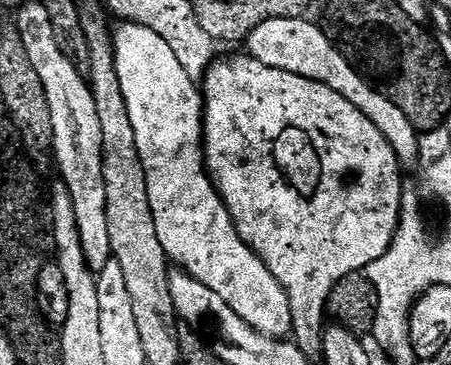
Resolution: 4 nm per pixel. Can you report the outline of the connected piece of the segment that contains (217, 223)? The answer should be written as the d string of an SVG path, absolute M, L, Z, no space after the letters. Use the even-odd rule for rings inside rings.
M123 22L121 26L122 28L119 31L117 28L112 35L114 41L114 64L116 65L116 73L120 77L120 89L124 97L124 105L128 105L128 117L132 117L132 129L136 133L136 149L140 153L140 161L144 165L144 173L148 181L148 201L152 205L152 217L156 217L156 237L160 237L160 245L164 245L167 256L171 260L178 259L177 266L181 270L188 272L191 277L198 279L204 285L208 285L208 289L212 289L212 293L220 293L220 297L224 301L228 301L231 309L241 319L248 321L248 325L252 325L254 331L259 331L261 335L266 335L270 339L285 340L292 331L290 299L284 293L280 281L276 281L276 277L272 277L272 273L264 265L264 261L260 261L258 254L236 233L234 222L226 206L222 204L222 198L218 196L218 190L214 188L214 183L210 179L210 173L206 169L204 162L204 140L202 137L204 100L199 84L192 77L188 77L188 73L180 65L180 61L176 61L176 53L172 53L172 49L168 46L168 41L164 41L164 37L160 37L158 33L152 33L152 29L140 26L138 23Z

